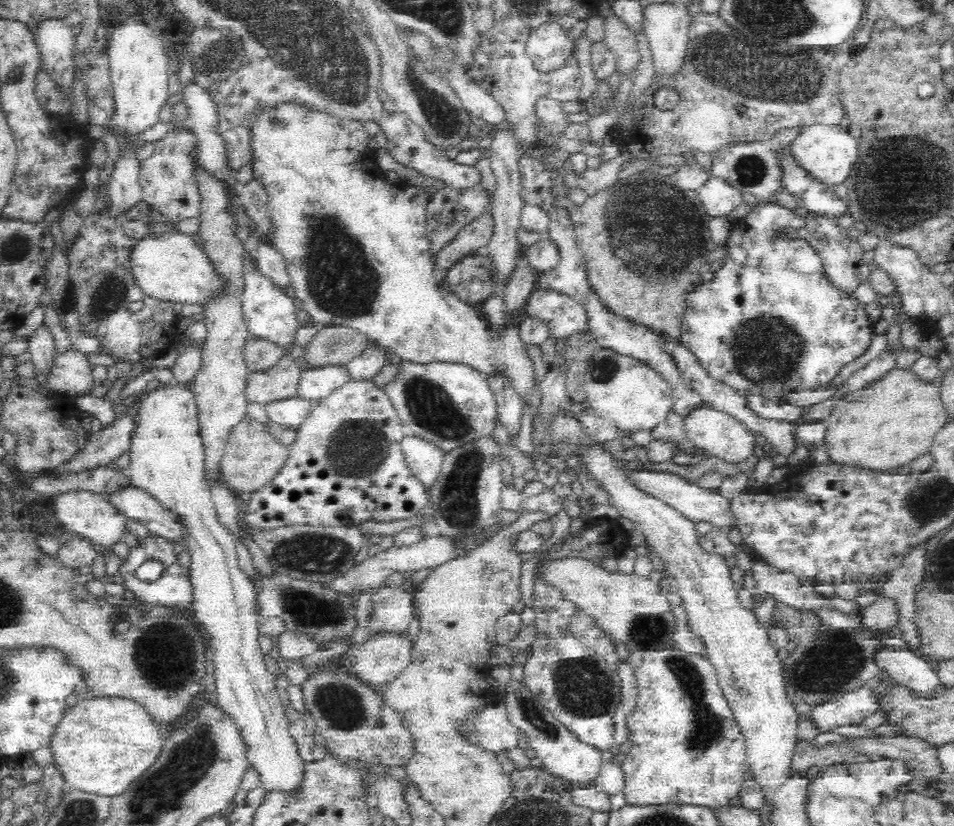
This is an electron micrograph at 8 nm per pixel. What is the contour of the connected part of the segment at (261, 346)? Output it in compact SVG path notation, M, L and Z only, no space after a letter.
M253 337L244 348L245 364L253 373L266 371L280 362L283 350L273 342Z

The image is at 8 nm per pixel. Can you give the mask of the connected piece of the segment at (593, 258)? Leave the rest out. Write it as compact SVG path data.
M659 171L651 174L640 172L639 175L610 182L608 188L589 196L579 209L579 217L574 219L572 227L585 258L585 281L598 297L599 304L626 322L654 331L666 342L681 344L686 300L705 283L700 268L706 263L706 244L711 240L708 230L711 216L700 202L697 191L680 190L674 186L672 178L664 182Z

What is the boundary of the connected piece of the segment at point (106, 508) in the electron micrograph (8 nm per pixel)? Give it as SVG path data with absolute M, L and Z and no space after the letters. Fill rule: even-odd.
M72 490L66 494L53 499L55 515L58 521L69 530L69 533L75 536L88 539L92 544L110 550L116 544L124 542L126 538L127 518L122 514L114 512L114 509L108 503L102 501L100 494L84 492L83 490Z

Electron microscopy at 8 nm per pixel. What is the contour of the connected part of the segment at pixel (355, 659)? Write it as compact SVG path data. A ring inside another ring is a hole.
M382 631L369 636L363 644L353 647L349 652L348 670L364 682L380 686L383 682L393 679L402 669L407 668L413 660L414 640L408 631Z

